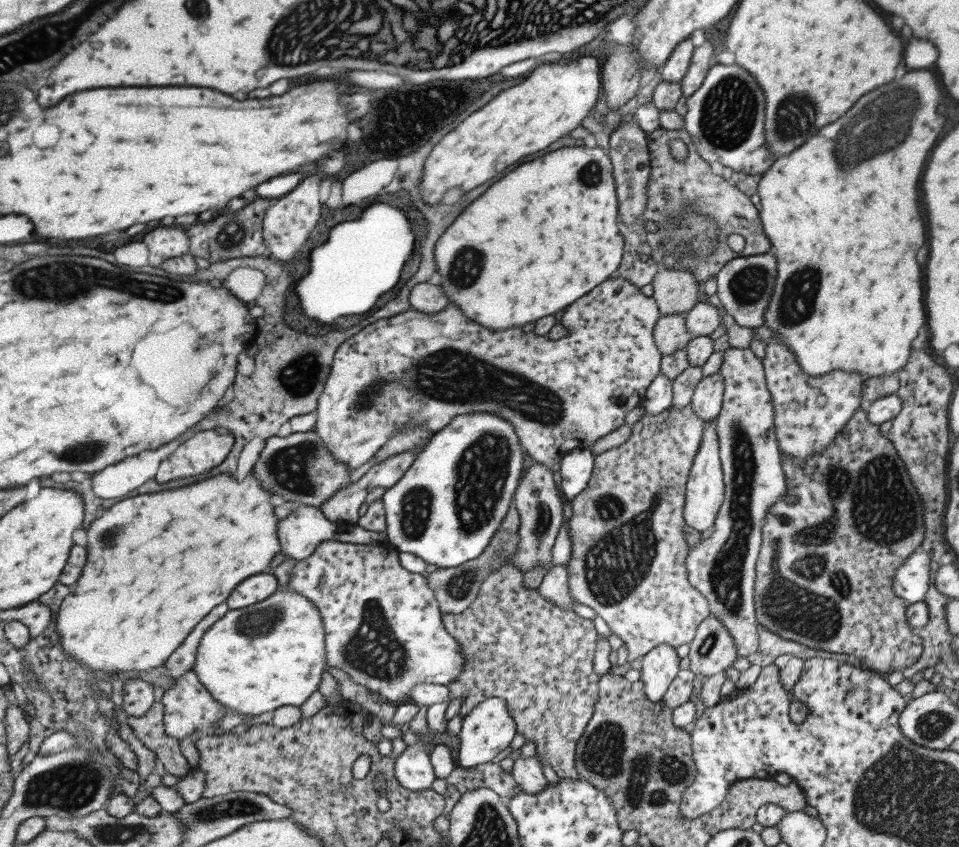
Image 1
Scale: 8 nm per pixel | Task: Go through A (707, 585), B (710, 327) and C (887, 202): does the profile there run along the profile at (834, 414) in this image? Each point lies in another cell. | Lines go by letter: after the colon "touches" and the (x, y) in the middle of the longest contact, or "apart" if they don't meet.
A: touches (770, 406)
B: apart
C: touches (807, 373)

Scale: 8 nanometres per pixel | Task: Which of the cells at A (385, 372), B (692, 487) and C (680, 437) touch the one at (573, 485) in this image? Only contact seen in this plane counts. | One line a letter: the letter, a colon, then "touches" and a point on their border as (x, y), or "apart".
A: touches (567, 452)
B: apart
C: touches (587, 480)

